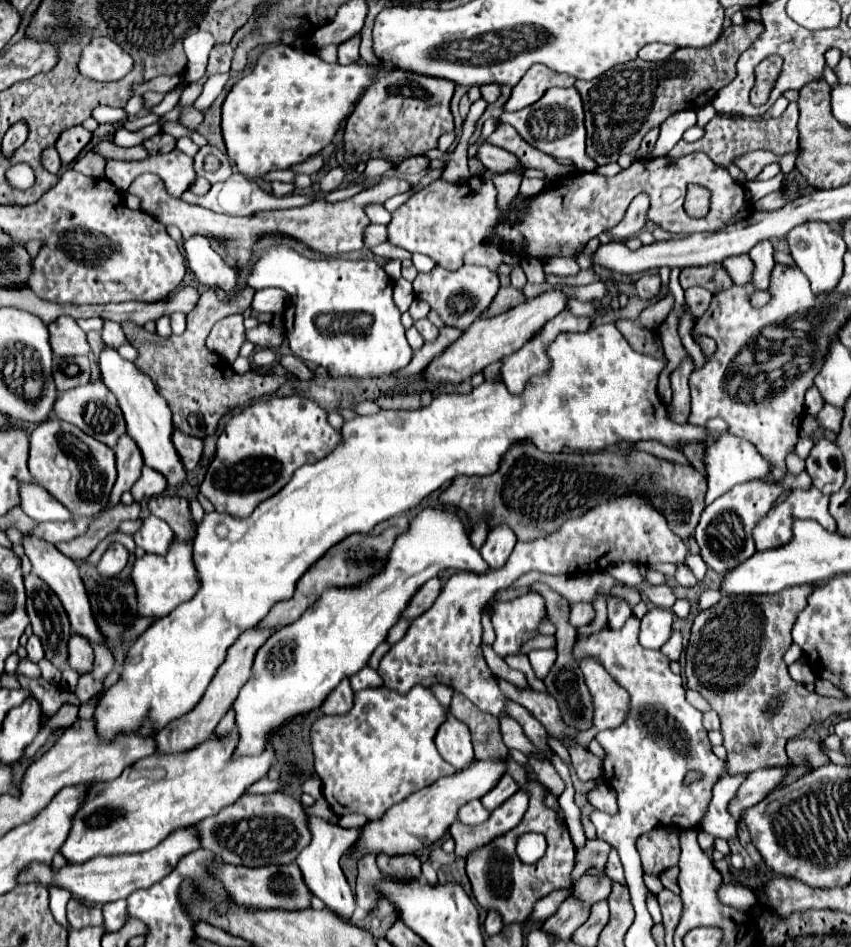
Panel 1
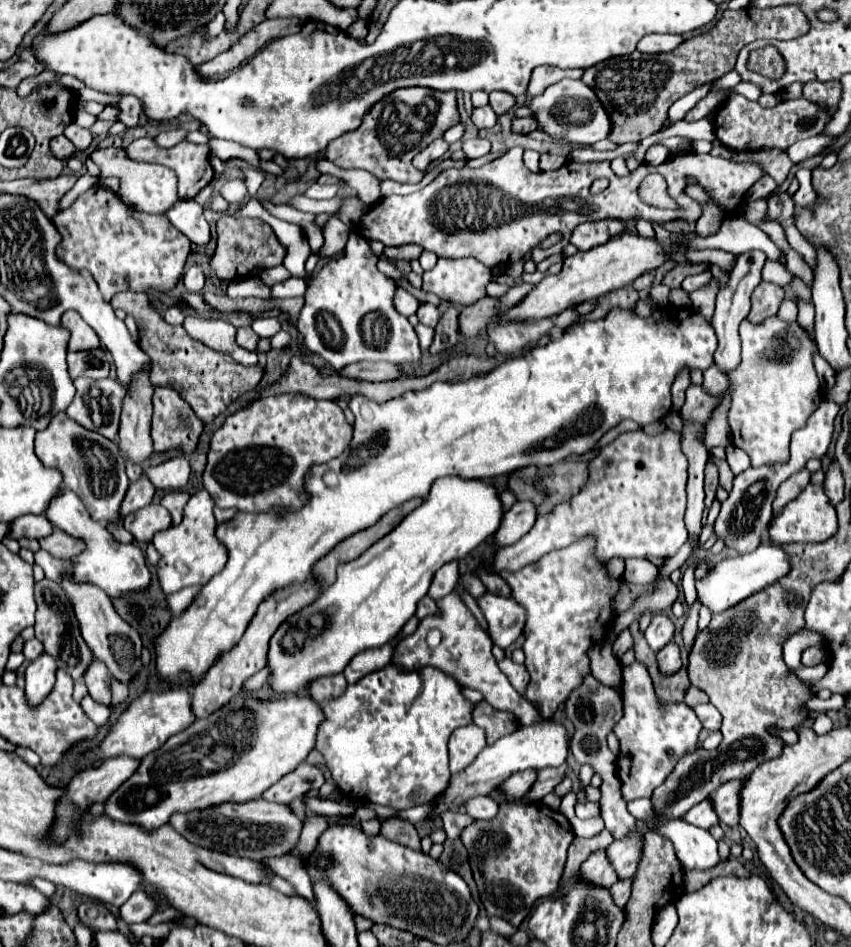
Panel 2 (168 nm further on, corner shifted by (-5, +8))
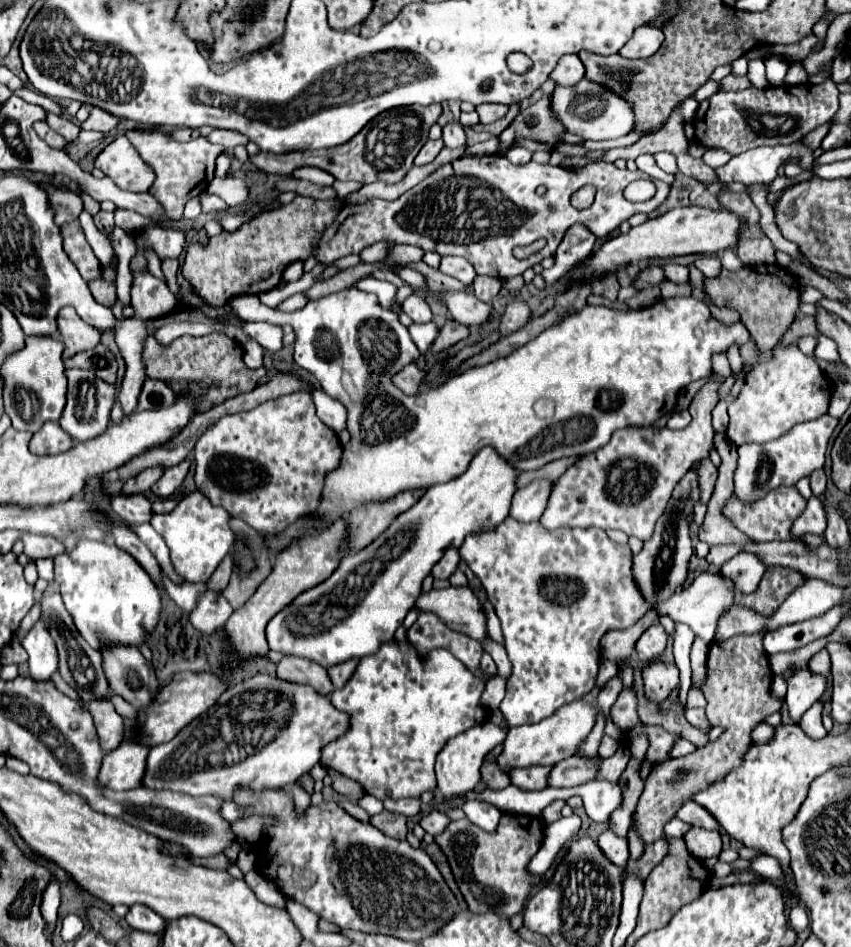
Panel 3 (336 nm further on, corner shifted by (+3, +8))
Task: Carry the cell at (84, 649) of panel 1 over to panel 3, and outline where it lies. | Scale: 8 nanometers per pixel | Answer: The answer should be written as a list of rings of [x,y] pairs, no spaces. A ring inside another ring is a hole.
[[[93,699],[93,701],[85,703],[85,709],[91,713],[91,717],[95,721],[101,747],[105,751],[113,751],[113,747],[117,747],[123,741],[121,715],[115,711],[115,707],[109,699]]]

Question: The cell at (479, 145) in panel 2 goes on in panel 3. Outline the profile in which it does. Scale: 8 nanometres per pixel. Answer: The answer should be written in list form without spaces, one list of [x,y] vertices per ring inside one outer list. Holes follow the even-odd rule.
[[[451,123],[451,125],[443,127],[443,141],[445,141],[445,147],[449,147],[449,149],[467,147],[467,137],[459,123]]]

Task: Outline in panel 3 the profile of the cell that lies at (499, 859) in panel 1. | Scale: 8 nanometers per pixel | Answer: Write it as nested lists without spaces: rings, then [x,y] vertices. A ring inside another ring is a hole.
[[[503,813],[497,831],[489,833],[469,823],[467,819],[451,821],[449,827],[435,837],[449,859],[455,881],[473,913],[495,913],[505,919],[519,915],[523,905],[537,885],[543,883],[541,875],[527,871],[531,857],[537,853],[545,837],[545,825],[539,817]],[[465,861],[471,871],[465,871]]]

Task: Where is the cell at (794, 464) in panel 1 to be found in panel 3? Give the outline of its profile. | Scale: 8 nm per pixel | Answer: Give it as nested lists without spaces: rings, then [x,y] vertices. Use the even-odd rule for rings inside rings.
[[[777,487],[775,491],[769,491],[769,495],[765,495],[765,499],[759,499],[757,503],[751,503],[749,507],[741,507],[741,503],[737,503],[737,499],[729,499],[727,507],[725,507],[725,515],[737,525],[739,531],[743,531],[745,535],[749,535],[753,541],[787,541],[791,539],[789,535],[789,527],[793,523],[793,519],[797,515],[801,515],[801,511],[805,509],[807,499],[797,491],[797,487]]]

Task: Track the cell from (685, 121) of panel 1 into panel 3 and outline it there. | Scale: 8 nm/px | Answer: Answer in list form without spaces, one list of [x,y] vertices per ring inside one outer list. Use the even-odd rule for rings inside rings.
[[[639,155],[639,157],[637,157],[637,167],[639,167],[643,173],[647,173],[649,177],[665,181],[667,185],[673,185],[673,183],[675,183],[673,175],[669,175],[669,173],[665,173],[665,171],[661,171],[661,169],[657,167],[657,163],[655,163],[655,159],[653,159],[651,155]]]

